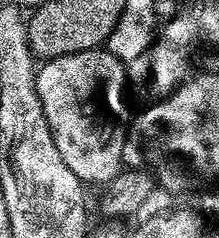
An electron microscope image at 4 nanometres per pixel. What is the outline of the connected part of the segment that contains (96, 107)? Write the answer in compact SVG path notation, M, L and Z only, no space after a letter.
M104 48L49 58L36 71L38 100L42 100L42 112L46 112L46 124L50 124L54 145L62 160L66 160L66 168L70 168L70 172L74 172L74 176L78 176L85 184L108 182L122 169L122 148L130 125L130 113L128 114L128 106L124 103L124 86L126 87L125 63Z

